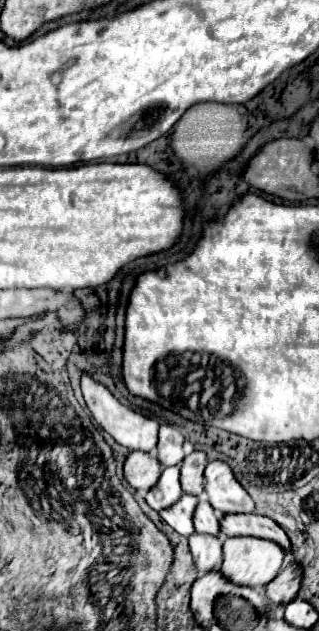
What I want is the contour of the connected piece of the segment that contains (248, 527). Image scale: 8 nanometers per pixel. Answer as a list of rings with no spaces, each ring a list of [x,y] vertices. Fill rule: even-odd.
[[[258,513],[224,515],[224,519],[220,521],[220,527],[222,527],[222,533],[228,535],[228,537],[232,537],[232,535],[250,535],[250,537],[258,537],[258,539],[270,539],[276,545],[280,545],[286,555],[292,553],[288,535],[270,517],[264,517],[264,515],[258,515]]]

